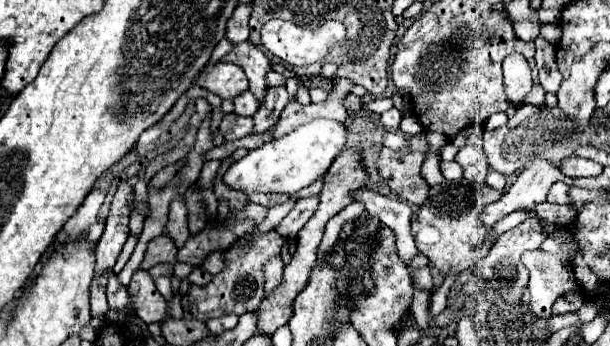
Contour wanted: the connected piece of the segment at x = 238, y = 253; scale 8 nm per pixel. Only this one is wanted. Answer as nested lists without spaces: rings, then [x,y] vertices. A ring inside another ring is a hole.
[[[269,231],[265,235],[253,235],[253,243],[249,247],[241,247],[241,243],[233,243],[233,247],[229,251],[225,251],[225,269],[217,275],[213,275],[213,281],[203,287],[197,289],[197,305],[193,305],[193,317],[199,317],[201,321],[207,321],[211,317],[223,317],[223,315],[243,315],[243,313],[251,313],[259,307],[261,299],[265,297],[263,293],[263,265],[265,261],[269,261],[271,257],[281,253],[281,245],[283,245],[283,237],[279,237],[275,231]]]

